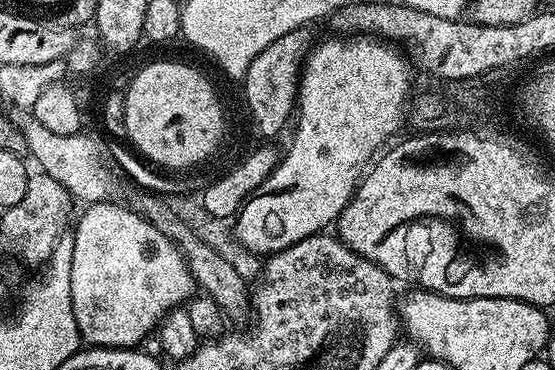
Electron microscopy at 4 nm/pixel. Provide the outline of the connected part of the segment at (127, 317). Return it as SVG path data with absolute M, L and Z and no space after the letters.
M116 201L88 204L71 231L73 253L71 255L71 305L75 313L75 325L82 340L89 347L136 348L148 331L156 332L162 319L170 311L180 308L194 294L193 273L186 256L173 240L137 214L128 206L120 207Z

